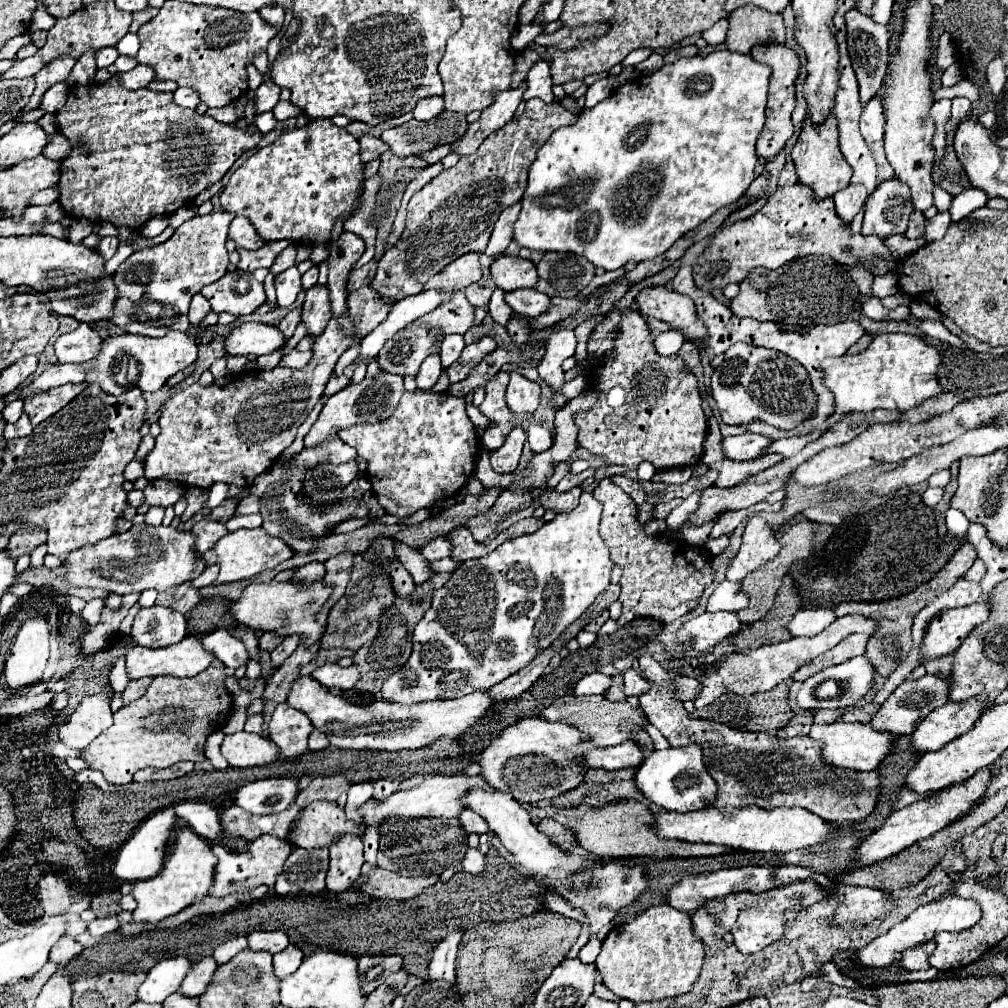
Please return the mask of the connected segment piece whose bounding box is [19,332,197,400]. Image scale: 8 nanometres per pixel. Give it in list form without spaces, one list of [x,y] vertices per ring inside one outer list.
[[[169,332],[169,336],[163,338],[145,338],[145,336],[111,336],[103,340],[101,356],[97,356],[91,362],[85,364],[57,364],[47,368],[41,376],[33,378],[33,382],[25,388],[21,388],[19,398],[25,400],[33,394],[47,392],[51,388],[63,386],[67,382],[87,382],[87,384],[99,384],[107,394],[119,396],[125,390],[131,390],[133,386],[143,392],[155,392],[159,390],[173,374],[185,370],[197,360],[197,344],[189,340],[183,332]]]

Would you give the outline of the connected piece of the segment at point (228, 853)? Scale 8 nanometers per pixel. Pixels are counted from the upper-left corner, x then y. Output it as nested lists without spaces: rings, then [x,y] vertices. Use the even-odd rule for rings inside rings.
[[[259,836],[257,840],[249,842],[245,846],[243,852],[233,852],[229,848],[225,848],[223,844],[215,844],[213,846],[213,854],[219,858],[217,864],[217,872],[215,872],[215,886],[213,892],[209,892],[211,896],[229,896],[233,892],[245,892],[251,890],[255,886],[269,886],[273,888],[277,882],[277,876],[283,872],[283,864],[289,858],[293,846],[287,840],[281,840],[277,836]]]

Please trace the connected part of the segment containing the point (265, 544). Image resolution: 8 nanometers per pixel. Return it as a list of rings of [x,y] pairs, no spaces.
[[[253,528],[253,530],[235,530],[231,532],[229,536],[223,536],[215,548],[217,552],[217,564],[221,568],[219,576],[217,576],[217,582],[225,584],[225,582],[237,582],[237,580],[245,580],[245,578],[253,578],[255,574],[263,572],[263,570],[271,570],[275,568],[277,564],[293,558],[293,548],[289,548],[281,538],[275,538],[275,536],[269,536],[263,528]]]

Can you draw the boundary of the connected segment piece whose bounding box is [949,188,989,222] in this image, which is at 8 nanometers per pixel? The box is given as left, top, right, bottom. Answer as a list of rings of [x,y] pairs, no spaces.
[[[971,188],[971,190],[965,190],[961,192],[959,196],[955,196],[951,200],[951,208],[949,208],[949,214],[951,214],[951,220],[957,222],[965,216],[969,216],[973,210],[985,206],[989,200],[989,196],[985,196],[985,192],[977,190],[977,188]]]

